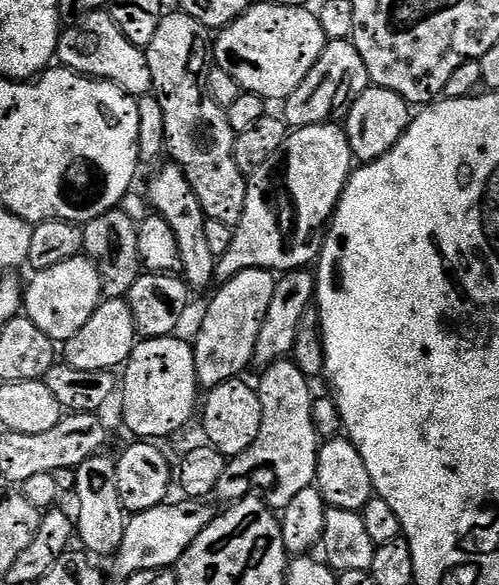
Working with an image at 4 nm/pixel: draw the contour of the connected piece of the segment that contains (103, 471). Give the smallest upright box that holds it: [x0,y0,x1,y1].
[76,452,128,555]

